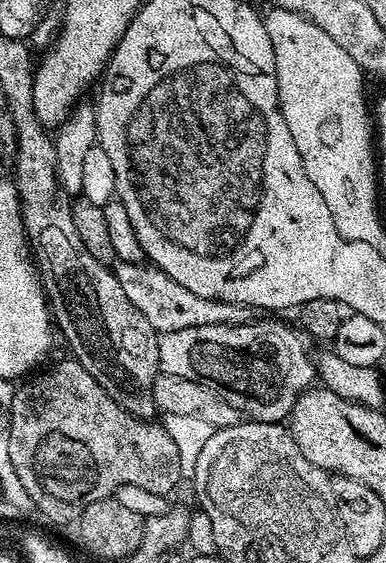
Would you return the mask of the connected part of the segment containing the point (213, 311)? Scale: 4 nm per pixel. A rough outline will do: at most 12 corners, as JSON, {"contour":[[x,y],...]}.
{"contour":[[144,263],[114,272],[158,334],[244,325],[249,306],[194,295]]}

